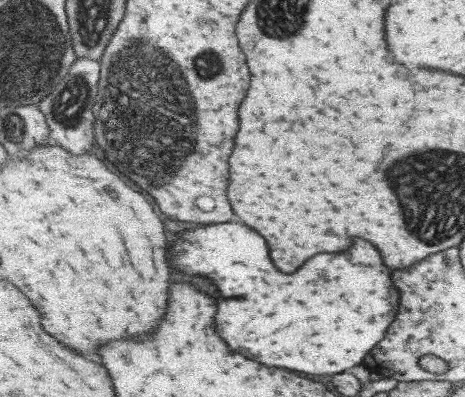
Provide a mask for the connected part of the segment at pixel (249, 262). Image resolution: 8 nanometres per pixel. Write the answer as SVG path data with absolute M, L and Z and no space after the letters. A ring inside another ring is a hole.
M223 223L223 225L205 225L193 231L183 233L169 251L169 265L175 267L179 275L193 277L201 275L211 279L223 297L245 297L253 293L263 293L279 301L279 327L271 331L247 333L243 335L243 355L251 357L269 367L283 367L293 371L303 371L311 375L331 375L343 373L355 365L361 365L365 355L383 341L389 325L399 313L399 291L393 285L391 271L383 263L381 253L369 241L357 241L355 249L347 253L335 253L335 257L311 259L303 269L295 273L279 271L271 257L265 237L253 231L243 223Z

